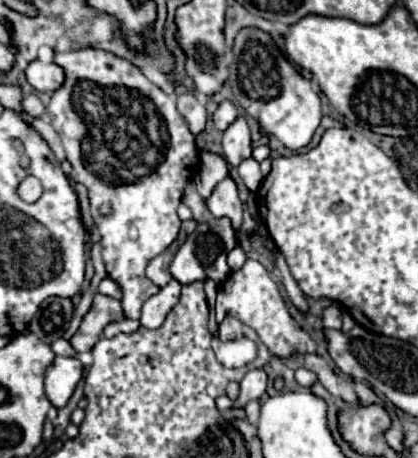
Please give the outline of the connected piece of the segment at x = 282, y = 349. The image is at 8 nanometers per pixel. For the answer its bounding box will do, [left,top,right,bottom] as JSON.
[215,259,317,359]

